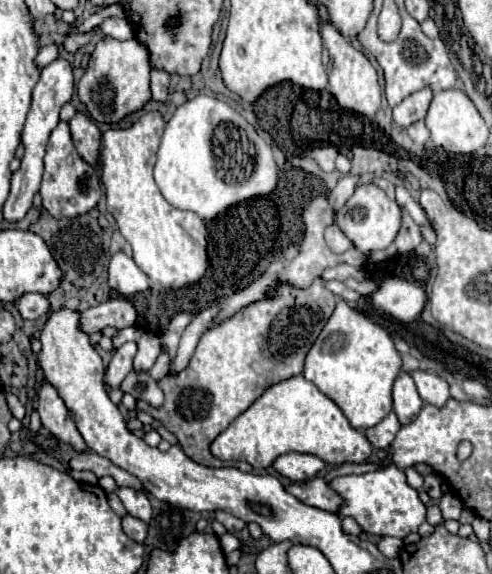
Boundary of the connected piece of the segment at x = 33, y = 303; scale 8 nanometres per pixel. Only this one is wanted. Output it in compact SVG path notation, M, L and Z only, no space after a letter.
M25 293L25 297L17 301L17 309L23 319L39 319L49 311L49 299L41 293Z

